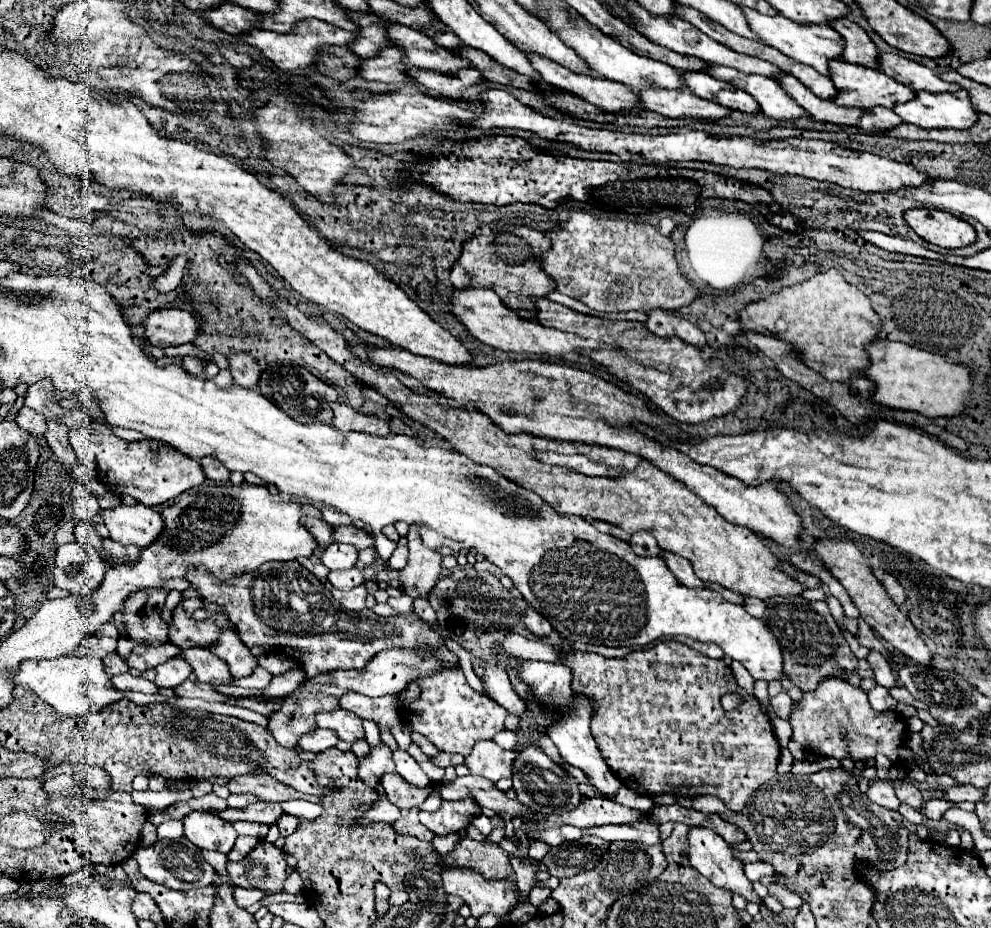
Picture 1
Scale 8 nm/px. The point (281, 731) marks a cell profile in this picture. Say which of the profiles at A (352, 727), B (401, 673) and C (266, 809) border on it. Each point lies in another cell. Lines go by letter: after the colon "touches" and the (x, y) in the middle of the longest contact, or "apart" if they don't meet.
A: touches (324, 711)
B: touches (319, 693)
C: apart

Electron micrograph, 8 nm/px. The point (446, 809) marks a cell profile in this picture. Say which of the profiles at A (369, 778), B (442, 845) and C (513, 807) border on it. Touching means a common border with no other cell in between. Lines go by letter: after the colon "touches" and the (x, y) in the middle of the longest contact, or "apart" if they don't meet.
A: apart
B: touches (447, 833)
C: touches (465, 798)

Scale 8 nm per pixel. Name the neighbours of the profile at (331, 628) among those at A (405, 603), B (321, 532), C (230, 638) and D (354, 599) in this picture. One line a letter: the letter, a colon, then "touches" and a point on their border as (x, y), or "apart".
A: touches (403, 613)
B: apart
C: touches (244, 643)
D: touches (342, 606)

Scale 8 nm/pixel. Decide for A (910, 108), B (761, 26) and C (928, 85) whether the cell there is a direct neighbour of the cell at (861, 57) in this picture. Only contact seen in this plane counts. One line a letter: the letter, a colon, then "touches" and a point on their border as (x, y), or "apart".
A: apart
B: touches (842, 37)
C: touches (879, 61)

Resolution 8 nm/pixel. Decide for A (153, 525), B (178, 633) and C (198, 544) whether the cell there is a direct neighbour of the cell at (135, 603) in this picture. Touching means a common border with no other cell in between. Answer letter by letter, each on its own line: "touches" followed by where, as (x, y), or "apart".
A: apart
B: touches (167, 633)
C: touches (130, 594)

